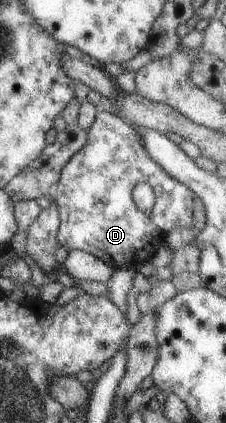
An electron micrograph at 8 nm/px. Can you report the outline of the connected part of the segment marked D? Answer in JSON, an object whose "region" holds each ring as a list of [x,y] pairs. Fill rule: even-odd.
{"region":[[[97,111],[93,124],[86,131],[86,143],[67,161],[67,164],[63,167],[59,182],[55,185],[51,193],[52,200],[56,202],[60,212],[60,225],[57,235],[58,244],[69,251],[71,249],[79,249],[80,251],[94,254],[107,264],[110,264],[114,269],[125,269],[142,265],[153,257],[162,244],[165,244],[164,239],[172,228],[179,226],[179,228],[193,229],[193,199],[195,194],[188,186],[179,182],[175,177],[169,176],[169,174],[146,153],[145,147],[139,135],[136,133],[136,130],[128,122],[125,122],[121,117],[117,116],[115,112]],[[139,183],[149,183],[153,187],[156,201],[154,202],[151,212],[143,212],[133,200],[133,189]]]}

